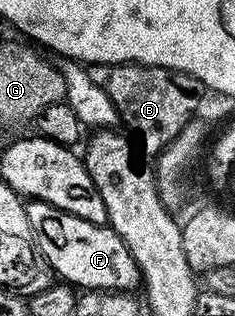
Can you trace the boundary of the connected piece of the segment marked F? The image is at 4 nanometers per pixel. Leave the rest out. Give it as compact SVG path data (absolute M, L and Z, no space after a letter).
M32 199L30 202L26 204L27 211L25 210L25 217L29 221L29 225L31 226L31 234L33 236L33 243L34 246L37 248L39 246L39 251L41 254L43 254L43 259L45 262L48 263L49 266L52 267L53 270L56 271L58 278L62 280L62 282L70 285L72 288L75 289L90 289L92 292L96 291L122 291L124 293L130 292L132 289L131 287L137 286L137 288L140 286L141 283L141 276L140 276L140 270L138 265L134 261L134 257L130 255L129 249L125 245L125 241L122 240L121 236L113 230L112 227L109 225L93 225L89 221L85 221L81 217L77 217L73 213L65 213L61 209L57 209L53 205L49 205L48 203L41 202L40 199Z

